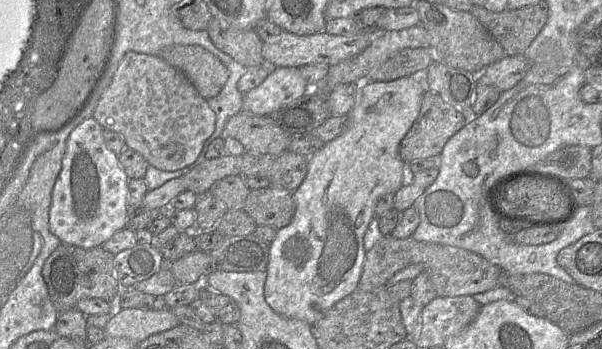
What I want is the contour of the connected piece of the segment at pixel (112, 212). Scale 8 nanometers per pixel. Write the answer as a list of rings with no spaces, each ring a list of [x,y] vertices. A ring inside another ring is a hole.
[[[91,117],[76,126],[68,138],[49,211],[50,230],[61,244],[102,247],[116,232],[128,226],[129,177],[119,163],[118,154],[107,148],[103,132],[104,128]]]

